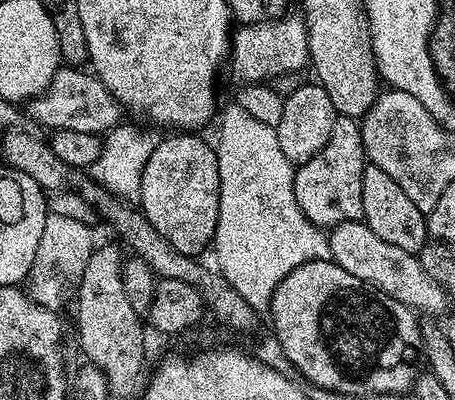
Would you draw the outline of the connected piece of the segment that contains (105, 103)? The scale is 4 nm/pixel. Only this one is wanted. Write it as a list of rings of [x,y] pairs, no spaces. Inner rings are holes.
[[[69,64],[63,65],[46,91],[30,99],[28,109],[31,116],[40,125],[47,126],[47,131],[71,130],[102,136],[123,121],[123,108],[114,99],[112,92],[108,92],[108,88],[93,73],[85,74],[84,71]]]

